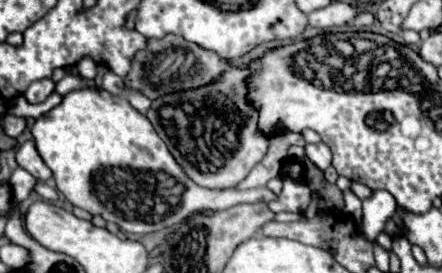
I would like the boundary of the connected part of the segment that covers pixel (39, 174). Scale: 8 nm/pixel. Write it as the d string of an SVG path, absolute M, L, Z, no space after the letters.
M26 141L16 149L16 163L26 169L28 173L32 173L38 181L46 181L52 177L52 171L44 165L44 161L40 159L34 141Z

